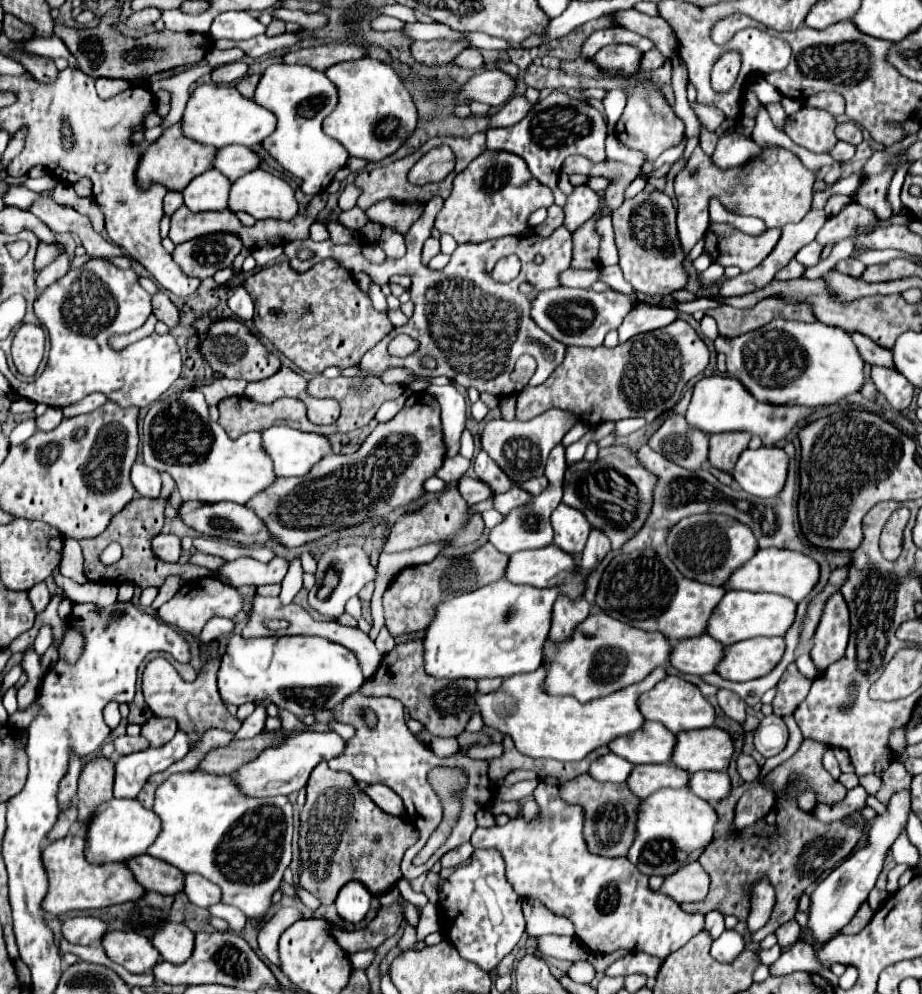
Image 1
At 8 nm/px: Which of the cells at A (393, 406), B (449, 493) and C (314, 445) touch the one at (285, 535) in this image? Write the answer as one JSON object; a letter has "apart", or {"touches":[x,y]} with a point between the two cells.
{"A":{"touches":[398,411]},"B":{"touches":[439,467]},"C":{"touches":[307,472]}}

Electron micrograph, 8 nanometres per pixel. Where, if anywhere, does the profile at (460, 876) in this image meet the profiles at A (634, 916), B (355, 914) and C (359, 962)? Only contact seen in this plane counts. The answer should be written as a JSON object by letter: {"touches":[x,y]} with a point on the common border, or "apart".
{"A":{"touches":[505,867]},"B":"apart","C":"apart"}

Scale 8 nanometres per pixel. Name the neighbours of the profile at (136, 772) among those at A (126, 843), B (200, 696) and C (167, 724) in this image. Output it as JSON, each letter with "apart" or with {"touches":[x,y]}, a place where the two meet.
{"A":{"touches":[123,798]},"B":{"touches":[187,735]},"C":{"touches":[166,743]}}

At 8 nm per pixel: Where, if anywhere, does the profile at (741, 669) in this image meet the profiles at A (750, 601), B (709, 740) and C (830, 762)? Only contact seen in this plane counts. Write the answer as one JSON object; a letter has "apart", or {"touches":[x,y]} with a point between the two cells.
{"A":{"touches":[753,638]},"B":"apart","C":"apart"}

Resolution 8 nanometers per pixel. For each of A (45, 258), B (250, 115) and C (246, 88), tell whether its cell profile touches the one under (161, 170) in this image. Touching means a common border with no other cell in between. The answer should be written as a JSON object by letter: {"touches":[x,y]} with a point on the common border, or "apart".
{"A":"apart","B":{"touches":[192,139]},"C":"apart"}

